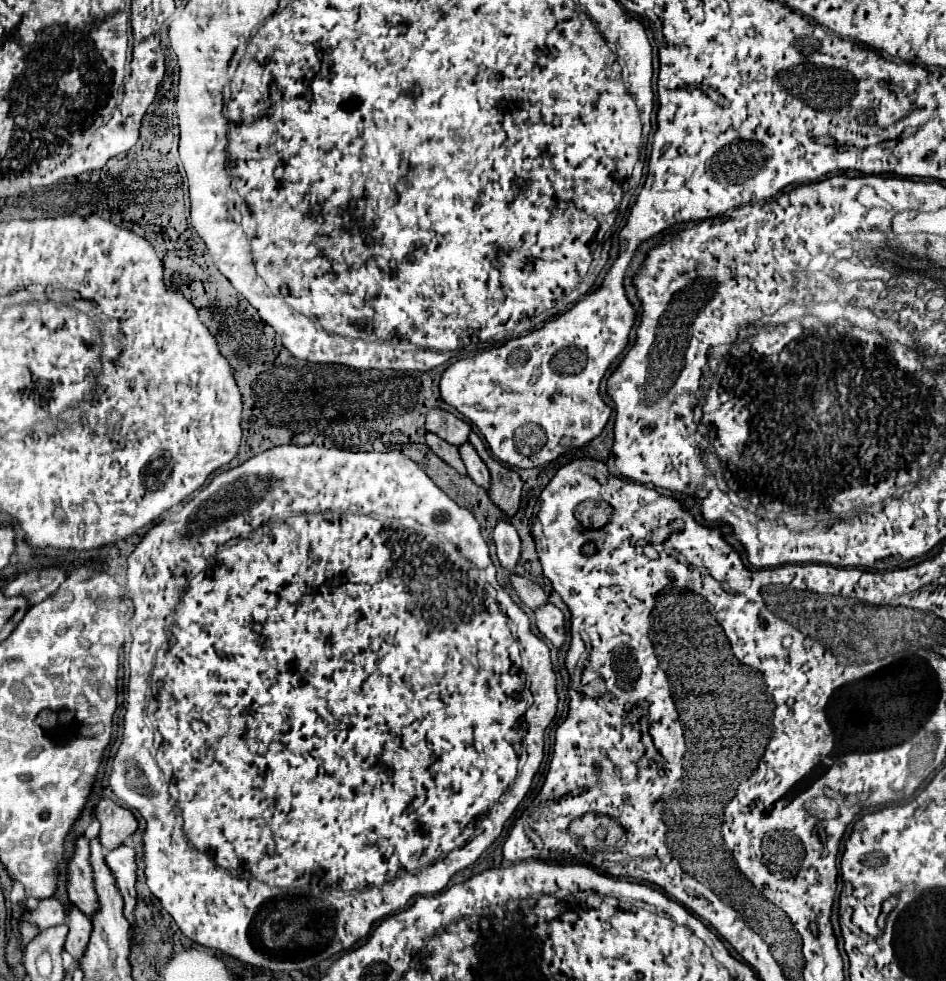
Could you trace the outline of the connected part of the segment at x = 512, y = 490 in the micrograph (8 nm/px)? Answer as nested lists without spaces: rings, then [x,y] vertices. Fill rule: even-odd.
[[[471,433],[469,441],[471,441],[471,445],[475,447],[475,451],[479,453],[479,457],[483,459],[483,463],[485,463],[485,465],[489,467],[489,471],[491,471],[491,483],[493,483],[493,485],[491,485],[491,491],[489,491],[491,501],[493,501],[507,517],[513,517],[513,515],[517,513],[517,509],[519,509],[519,503],[521,503],[523,481],[519,479],[519,475],[517,475],[511,467],[507,467],[507,465],[495,461],[495,459],[491,457],[491,453],[487,451],[487,447],[483,445],[483,441],[479,439],[477,433]]]

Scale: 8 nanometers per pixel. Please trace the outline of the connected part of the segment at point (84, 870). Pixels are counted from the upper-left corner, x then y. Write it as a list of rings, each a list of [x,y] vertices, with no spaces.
[[[79,837],[75,857],[69,863],[67,873],[67,891],[71,903],[85,915],[95,915],[95,907],[99,907],[97,895],[95,895],[95,881],[91,875],[91,863],[89,863],[89,839]]]

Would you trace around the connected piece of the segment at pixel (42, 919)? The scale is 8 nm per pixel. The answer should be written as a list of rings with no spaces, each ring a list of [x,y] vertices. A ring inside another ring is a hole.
[[[43,899],[39,907],[31,913],[29,921],[35,923],[39,929],[47,929],[65,923],[65,917],[67,917],[67,909],[59,899]]]

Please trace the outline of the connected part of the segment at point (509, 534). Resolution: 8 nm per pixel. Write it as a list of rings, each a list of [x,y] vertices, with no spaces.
[[[499,521],[493,533],[493,541],[497,545],[497,557],[501,567],[513,571],[521,557],[521,541],[517,529],[509,521]]]

